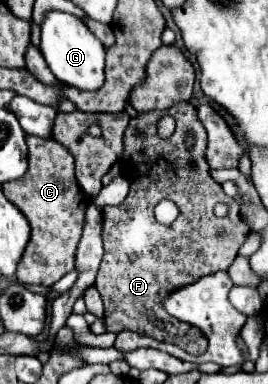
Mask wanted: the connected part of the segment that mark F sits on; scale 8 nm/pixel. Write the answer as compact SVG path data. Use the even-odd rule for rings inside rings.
M177 103L167 111L149 111L131 119L125 131L127 155L131 155L131 151L153 151L153 155L161 153L153 157L149 161L149 169L139 173L131 183L127 199L109 209L109 217L117 217L117 221L107 221L107 207L103 209L105 255L95 287L105 303L103 321L107 331L135 331L155 337L157 341L173 343L191 355L201 355L207 349L207 337L197 327L171 317L161 305L169 293L191 285L209 273L227 269L251 231L241 219L239 205L233 199L227 199L223 187L211 179L210 167L205 159L206 146L207 133L197 119L195 107L189 103ZM165 113L177 123L175 133L169 139L161 139L157 133L157 123ZM189 133L193 135L191 149L185 144ZM159 199L171 199L179 207L179 215L171 225L161 225L153 215ZM219 201L229 205L229 215L223 219L213 215L213 207ZM147 311L155 311L155 315L165 323L165 331L157 331L157 327L151 325Z

